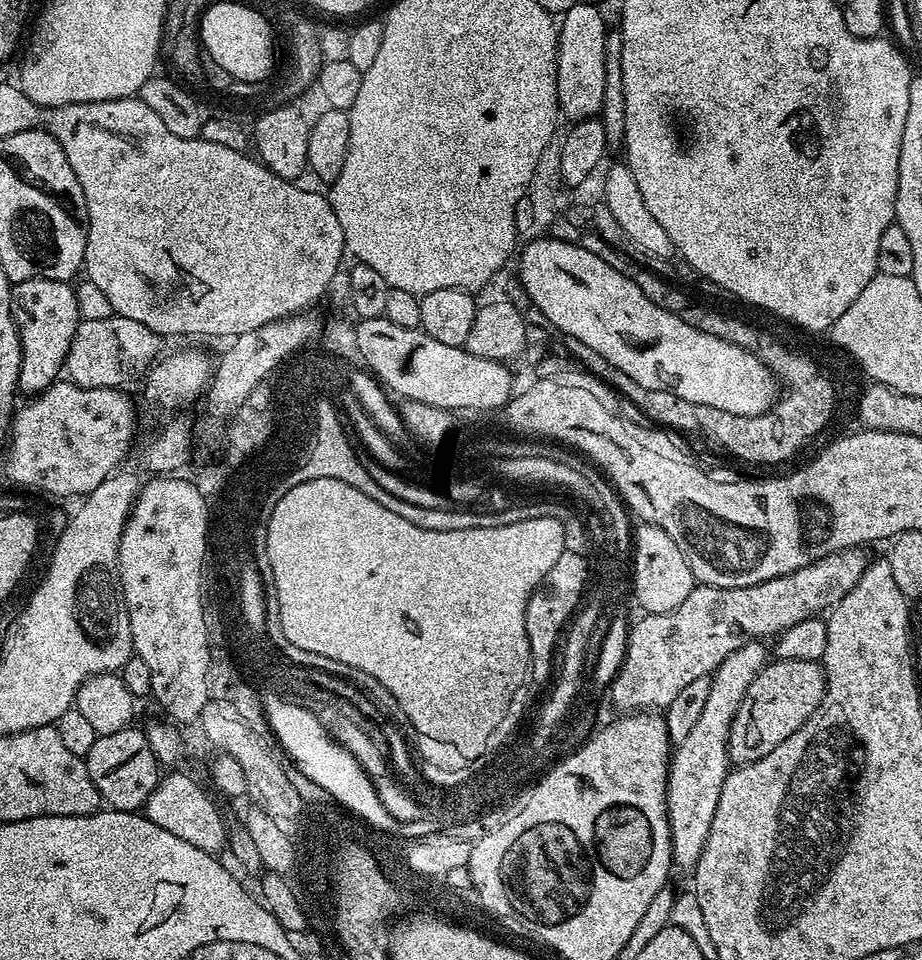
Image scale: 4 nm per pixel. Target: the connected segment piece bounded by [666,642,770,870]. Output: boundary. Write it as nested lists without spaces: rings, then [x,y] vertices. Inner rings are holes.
[[[760,642],[742,646],[717,666],[710,677],[712,685],[710,695],[706,697],[706,707],[702,710],[694,730],[677,743],[671,753],[666,802],[672,839],[672,863],[677,869],[695,869],[706,846],[710,822],[714,822],[714,810],[718,810],[718,794],[722,794],[722,782],[726,782],[730,771],[730,726],[734,722],[734,714],[738,714],[738,706],[742,706],[742,698],[746,698],[750,682],[754,682],[754,678],[764,669],[769,659],[769,649],[767,652],[764,646]]]

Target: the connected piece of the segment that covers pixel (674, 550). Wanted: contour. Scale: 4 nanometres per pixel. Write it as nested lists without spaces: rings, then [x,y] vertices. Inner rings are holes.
[[[641,523],[640,529],[634,532],[634,562],[636,565],[630,570],[631,591],[634,599],[644,607],[648,614],[657,612],[672,612],[682,602],[686,602],[686,594],[690,594],[694,587],[692,571],[674,538],[666,534],[657,524]]]

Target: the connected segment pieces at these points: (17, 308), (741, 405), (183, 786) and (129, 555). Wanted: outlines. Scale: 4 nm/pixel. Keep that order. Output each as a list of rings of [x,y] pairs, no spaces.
[[[30,278],[26,282],[12,285],[12,320],[20,336],[20,382],[21,393],[39,394],[56,383],[65,367],[68,351],[76,328],[80,325],[80,311],[76,301],[76,289],[69,281],[51,280],[50,278]]]
[[[532,240],[523,248],[524,245],[518,252],[518,260],[520,256],[520,284],[524,287],[525,294],[532,299],[533,306],[558,331],[564,332],[563,335],[565,337],[578,338],[578,342],[586,342],[586,346],[590,346],[590,350],[598,350],[598,354],[602,354],[602,358],[606,358],[606,362],[610,362],[610,366],[622,370],[622,374],[626,374],[634,382],[638,382],[638,386],[646,386],[646,390],[669,392],[686,402],[701,403],[702,406],[712,406],[717,410],[724,410],[732,415],[762,415],[764,412],[772,410],[773,404],[778,399],[778,393],[776,393],[778,380],[773,371],[759,359],[755,351],[748,351],[740,345],[734,345],[730,341],[724,341],[722,338],[715,337],[712,334],[703,333],[699,328],[684,321],[680,314],[650,302],[650,298],[646,298],[646,294],[642,294],[640,287],[630,278],[626,278],[626,274],[614,270],[614,266],[602,262],[602,258],[598,258],[598,254],[590,254],[590,250],[586,250],[578,242],[572,241],[571,244],[568,240]]]
[[[172,770],[156,785],[154,794],[144,804],[143,815],[147,816],[154,826],[162,826],[169,834],[182,838],[182,842],[190,842],[190,846],[198,846],[198,850],[219,854],[225,851],[228,843],[228,829],[224,818],[216,809],[208,792],[192,776],[180,770]]]
[[[160,474],[141,487],[128,515],[118,546],[120,585],[130,614],[130,634],[134,655],[142,658],[150,670],[151,699],[164,707],[163,715],[177,725],[199,721],[202,710],[209,702],[208,667],[212,650],[204,640],[205,629],[200,620],[200,561],[203,552],[205,521],[210,517],[209,501],[199,493],[200,484],[179,480],[176,474]]]

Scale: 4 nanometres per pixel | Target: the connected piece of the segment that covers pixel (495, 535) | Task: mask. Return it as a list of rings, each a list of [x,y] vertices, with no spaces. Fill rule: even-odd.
[[[338,477],[307,480],[283,494],[270,514],[262,551],[268,562],[270,579],[278,586],[278,602],[274,608],[280,614],[282,634],[286,634],[294,646],[302,646],[302,650],[310,650],[310,654],[324,654],[326,658],[334,658],[334,662],[346,662],[346,666],[356,666],[358,670],[372,674],[390,694],[394,694],[395,707],[404,711],[409,725],[424,728],[432,736],[451,738],[452,742],[460,736],[460,742],[472,744],[472,752],[476,752],[476,744],[484,744],[484,728],[505,723],[507,716],[504,715],[516,691],[529,679],[526,606],[536,587],[544,581],[546,574],[550,574],[550,566],[566,552],[563,524],[557,518],[531,518],[486,529],[422,530],[422,526],[413,526],[406,518],[398,518],[398,514],[386,510],[386,506],[378,506],[374,498],[350,486],[347,479]]]

